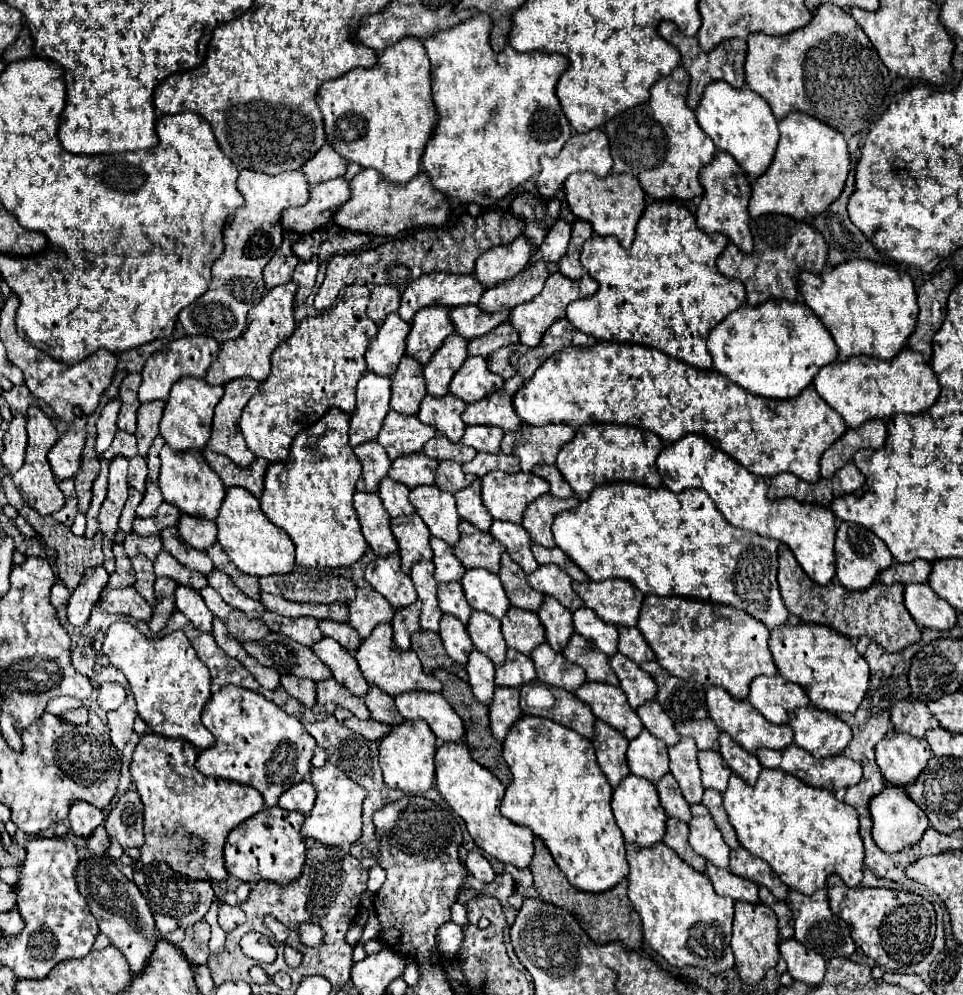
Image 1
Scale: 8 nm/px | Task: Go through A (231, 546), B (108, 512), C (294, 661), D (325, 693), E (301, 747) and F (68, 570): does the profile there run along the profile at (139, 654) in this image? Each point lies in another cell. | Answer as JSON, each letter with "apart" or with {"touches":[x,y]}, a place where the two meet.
{"A":"apart","B":"apart","C":"apart","D":"apart","E":{"touches":[206,727]},"F":"apart"}

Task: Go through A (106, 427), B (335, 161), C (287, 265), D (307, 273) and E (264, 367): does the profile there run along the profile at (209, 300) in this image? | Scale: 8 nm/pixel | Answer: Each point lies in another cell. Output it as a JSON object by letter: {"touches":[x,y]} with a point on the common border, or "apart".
{"A":"apart","B":{"touches":[305,178]},"C":{"touches":[268,262]},"D":"apart","E":{"touches":[245,321]}}

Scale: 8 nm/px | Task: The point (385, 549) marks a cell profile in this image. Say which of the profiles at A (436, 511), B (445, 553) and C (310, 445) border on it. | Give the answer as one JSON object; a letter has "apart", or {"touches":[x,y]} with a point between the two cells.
{"A":"apart","B":"apart","C":{"touches":[358,520]}}

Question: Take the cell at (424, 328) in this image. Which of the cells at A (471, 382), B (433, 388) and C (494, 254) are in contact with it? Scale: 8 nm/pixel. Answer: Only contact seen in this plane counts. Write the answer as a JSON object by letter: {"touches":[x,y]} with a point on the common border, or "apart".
{"A":"apart","B":{"touches":[437,349]},"C":"apart"}

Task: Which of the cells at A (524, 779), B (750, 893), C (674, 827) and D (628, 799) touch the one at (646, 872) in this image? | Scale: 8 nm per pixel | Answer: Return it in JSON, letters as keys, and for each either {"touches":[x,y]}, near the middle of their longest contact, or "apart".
{"A":{"touches":[626,860]},"B":{"touches":[716,891]},"C":{"touches":[682,858]},"D":{"touches":[642,846]}}

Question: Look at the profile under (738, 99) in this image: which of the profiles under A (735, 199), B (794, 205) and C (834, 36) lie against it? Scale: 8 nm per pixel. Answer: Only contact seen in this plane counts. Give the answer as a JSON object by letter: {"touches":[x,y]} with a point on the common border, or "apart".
{"A":{"touches":[736,162]},"B":{"touches":[773,155]},"C":{"touches":[764,99]}}

